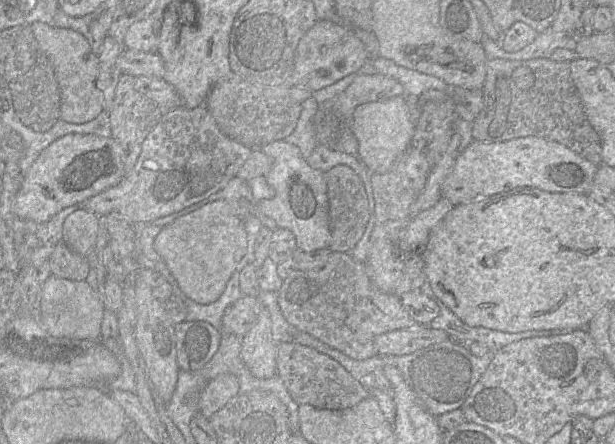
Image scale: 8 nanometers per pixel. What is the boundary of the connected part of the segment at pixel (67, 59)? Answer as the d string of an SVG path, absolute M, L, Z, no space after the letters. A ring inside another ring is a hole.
M34 22L31 25L40 49L51 61L61 94L60 119L82 124L96 118L104 110L102 91L97 86L99 60L81 33L52 24Z

